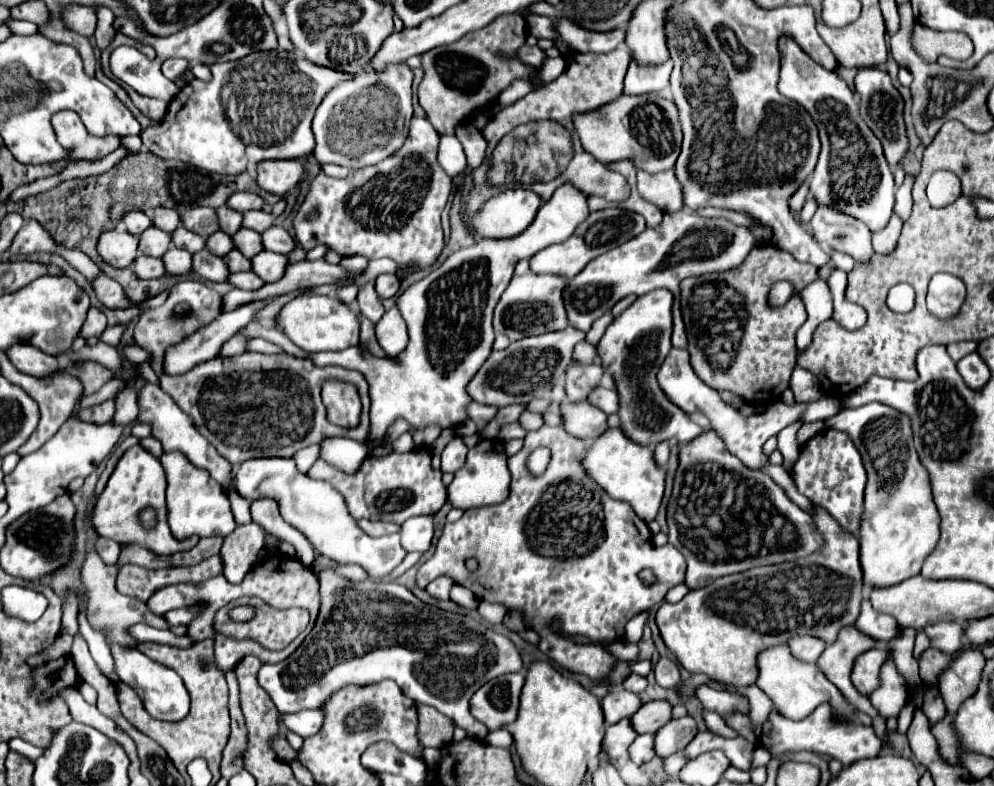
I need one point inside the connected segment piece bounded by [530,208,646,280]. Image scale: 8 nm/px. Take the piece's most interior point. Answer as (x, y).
(603, 230)

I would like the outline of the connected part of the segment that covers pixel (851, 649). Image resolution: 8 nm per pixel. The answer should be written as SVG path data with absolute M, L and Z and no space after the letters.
M848 626L848 628L842 628L840 630L840 636L838 636L838 640L834 642L834 644L830 644L830 646L826 646L826 650L820 654L820 660L816 662L818 664L818 668L824 672L824 676L844 694L844 698L854 706L854 708L858 708L858 710L862 710L862 712L866 712L868 716L872 716L872 725L874 727L876 735L883 740L883 742L887 741L886 734L886 722L879 715L876 714L876 710L872 708L872 704L870 704L870 700L866 698L866 696L860 696L858 692L856 692L856 688L854 688L854 684L850 682L850 672L852 672L852 664L854 664L854 660L856 660L856 656L858 654L862 654L862 652L866 652L868 648L872 648L872 646L876 646L876 642L870 638L870 636L864 636L862 632L858 632L854 626Z

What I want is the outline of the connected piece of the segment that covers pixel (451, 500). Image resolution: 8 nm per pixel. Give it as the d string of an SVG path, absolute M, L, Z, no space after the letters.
M480 440L472 450L468 450L468 458L464 466L454 474L452 484L448 486L448 504L452 508L468 510L468 508L484 508L500 504L508 498L510 472L506 468L506 452L502 440Z

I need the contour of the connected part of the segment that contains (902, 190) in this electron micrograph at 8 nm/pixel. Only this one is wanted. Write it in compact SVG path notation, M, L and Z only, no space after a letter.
M906 174L904 184L902 184L902 186L898 188L898 192L896 192L896 206L894 206L894 212L896 212L902 220L906 220L912 211L912 196L910 196L912 184L914 184L914 176L912 176L912 174Z

